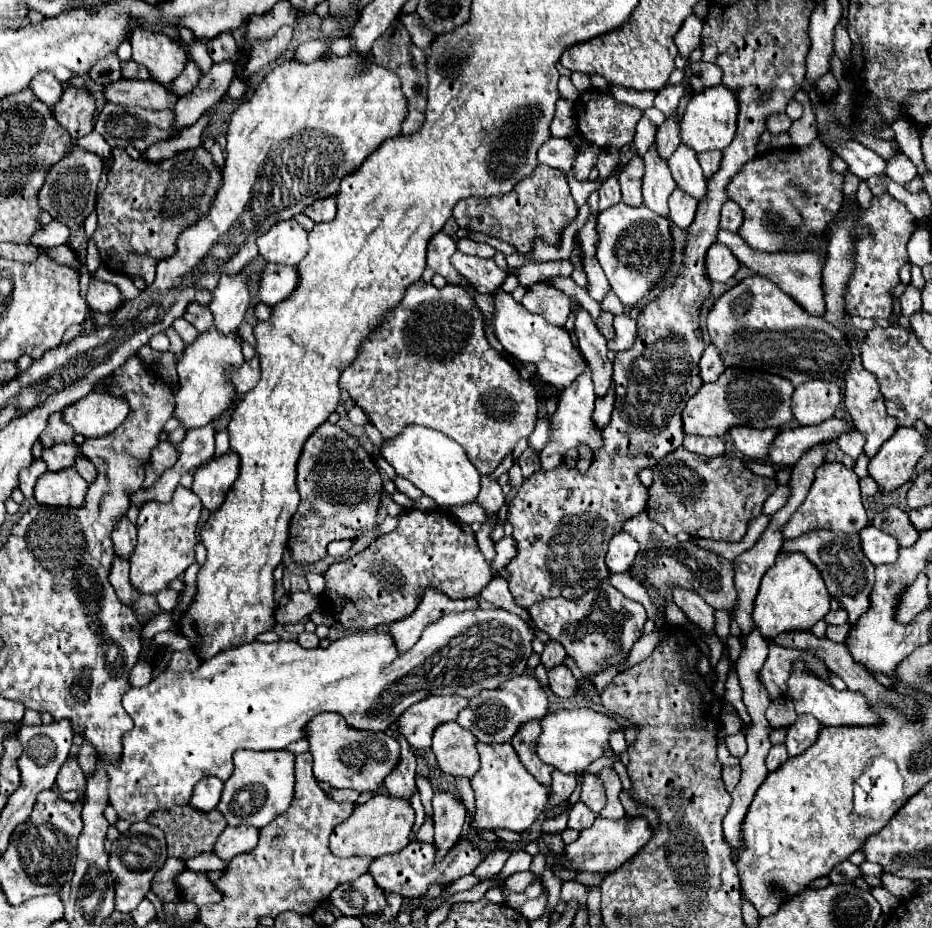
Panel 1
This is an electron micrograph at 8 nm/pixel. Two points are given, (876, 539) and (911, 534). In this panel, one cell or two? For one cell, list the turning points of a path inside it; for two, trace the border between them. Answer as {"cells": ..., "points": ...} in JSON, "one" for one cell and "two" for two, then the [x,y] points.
{"cells":"two","points":[[870,524],[874,526],[874,528],[878,528],[878,530],[882,530],[882,532],[886,532],[886,534],[893,536],[898,541],[899,547]]}

